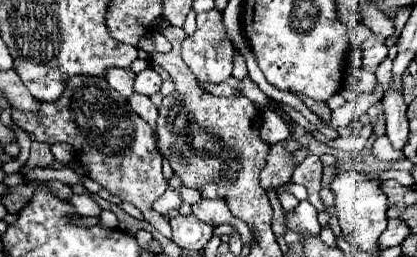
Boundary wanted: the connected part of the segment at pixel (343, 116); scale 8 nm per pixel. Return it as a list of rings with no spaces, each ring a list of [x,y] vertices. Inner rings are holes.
[[[346,102],[342,107],[334,110],[332,112],[331,122],[328,123],[328,126],[337,129],[339,127],[346,127],[352,121],[355,113],[352,106],[350,106],[350,102]]]

